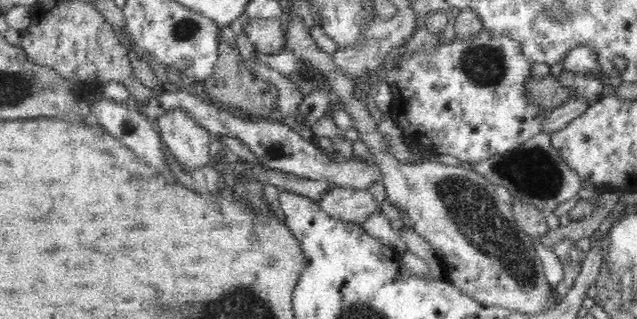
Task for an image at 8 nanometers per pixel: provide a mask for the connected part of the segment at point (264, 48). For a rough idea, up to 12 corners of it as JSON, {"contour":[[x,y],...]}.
{"contour":[[248,16],[243,33],[263,54],[283,51],[280,16]]}

